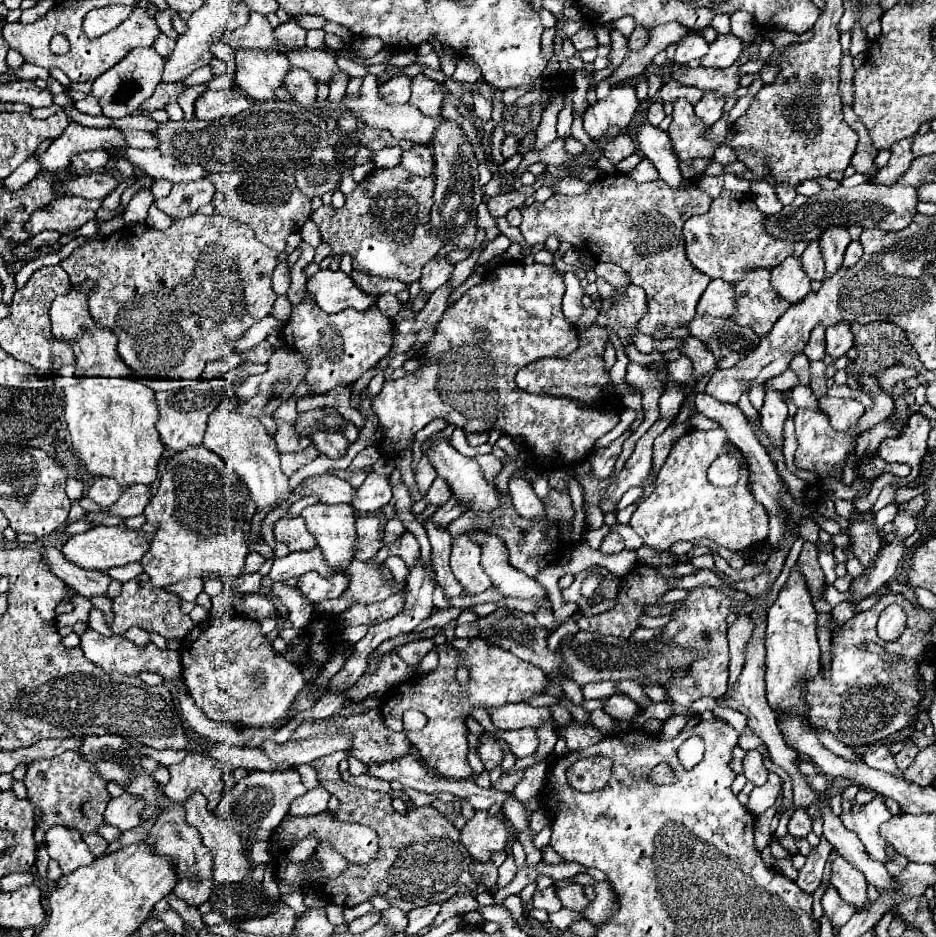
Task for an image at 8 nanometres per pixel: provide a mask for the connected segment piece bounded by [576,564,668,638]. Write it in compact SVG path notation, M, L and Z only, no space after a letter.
M636 564L636 568L620 584L618 604L612 610L602 612L602 614L596 614L592 618L580 618L576 622L578 624L578 630L598 632L598 634L604 634L604 636L614 636L614 638L630 638L630 634L638 628L636 618L642 614L642 606L644 604L656 604L656 600L668 590L666 588L666 582L668 582L668 578L660 576L656 572L656 568L650 568L650 566L644 566L644 564Z

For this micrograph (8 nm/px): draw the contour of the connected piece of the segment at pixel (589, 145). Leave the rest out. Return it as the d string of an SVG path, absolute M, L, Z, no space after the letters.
M574 117L572 124L571 136L580 141L588 150L589 153L594 153L594 143L591 138L587 135L583 128L583 119L581 117Z

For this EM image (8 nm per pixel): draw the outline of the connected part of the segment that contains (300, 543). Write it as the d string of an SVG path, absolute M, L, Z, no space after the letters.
M284 514L278 522L274 522L274 538L284 542L292 552L310 550L316 546L314 536L306 530L306 522L302 516L288 518Z

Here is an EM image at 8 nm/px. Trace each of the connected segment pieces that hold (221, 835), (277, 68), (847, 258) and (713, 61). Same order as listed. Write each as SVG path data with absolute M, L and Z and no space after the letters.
M190 794L190 798L186 798L184 802L180 802L184 812L186 812L186 822L190 826L194 826L200 836L202 836L202 842L204 846L212 852L212 858L214 858L214 866L212 866L212 878L214 882L222 882L222 884L234 884L234 882L240 882L248 876L248 866L250 862L246 860L244 852L242 852L242 842L240 842L240 836L230 830L230 826L226 826L226 822L222 822L222 818L218 818L216 812L208 810L206 806L206 798L204 794Z
M236 50L236 82L252 100L272 100L290 72L290 62L280 52Z
M858 240L850 242L848 248L846 248L846 254L844 254L844 260L842 260L842 268L852 268L862 256L862 246Z
M734 34L718 36L710 44L710 52L700 58L700 64L706 66L706 68L726 68L726 66L732 66L736 62L736 58L740 56L740 50L742 50L742 42Z

